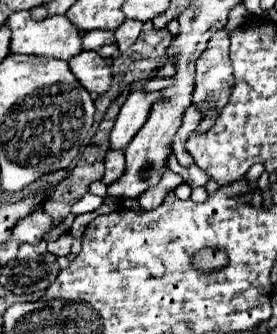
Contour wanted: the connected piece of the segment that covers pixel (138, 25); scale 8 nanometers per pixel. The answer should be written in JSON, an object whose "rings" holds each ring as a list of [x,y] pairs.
{"rings":[[[125,20],[125,22],[115,30],[115,38],[117,38],[119,50],[125,52],[125,50],[141,36],[141,30],[143,30],[143,22],[139,22],[139,20]]]}

